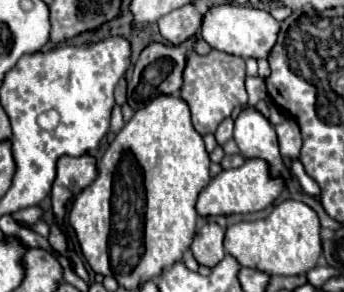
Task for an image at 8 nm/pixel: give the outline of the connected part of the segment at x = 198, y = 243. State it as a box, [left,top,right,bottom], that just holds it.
[191,222,225,268]

